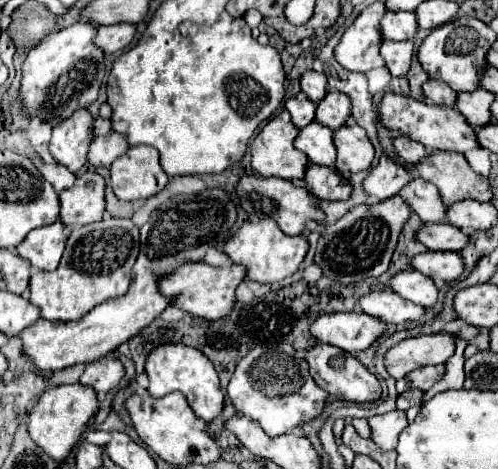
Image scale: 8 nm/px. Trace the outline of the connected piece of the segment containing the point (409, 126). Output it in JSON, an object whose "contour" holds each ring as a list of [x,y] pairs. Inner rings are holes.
{"contour":[[[387,93],[379,105],[379,113],[381,113],[381,123],[397,133],[403,133],[419,143],[423,143],[425,147],[429,147],[431,151],[455,151],[465,155],[471,149],[479,149],[481,145],[477,143],[477,133],[475,129],[465,123],[465,117],[457,111],[457,109],[449,109],[449,107],[433,107],[427,105],[423,101],[415,101],[409,99],[405,95],[393,95]]]}

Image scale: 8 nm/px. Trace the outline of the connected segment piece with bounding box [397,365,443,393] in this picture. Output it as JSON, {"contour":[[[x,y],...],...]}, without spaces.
{"contour":[[[429,365],[429,367],[417,367],[415,371],[411,371],[409,375],[405,375],[405,379],[397,381],[397,391],[403,393],[405,387],[421,387],[421,389],[429,389],[435,383],[435,377],[439,379],[443,375],[443,367],[441,365]]]}

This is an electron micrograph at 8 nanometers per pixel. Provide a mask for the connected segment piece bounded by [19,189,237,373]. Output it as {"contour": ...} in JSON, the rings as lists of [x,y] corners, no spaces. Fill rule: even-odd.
{"contour":[[[205,189],[199,195],[175,195],[161,207],[157,207],[149,221],[141,227],[141,251],[133,265],[133,281],[125,297],[103,301],[101,305],[93,307],[85,317],[77,321],[47,321],[39,319],[33,327],[27,327],[19,337],[23,339],[23,353],[35,363],[39,371],[59,371],[65,367],[73,367],[77,363],[89,363],[95,361],[101,355],[107,355],[111,349],[119,347],[121,343],[129,341],[133,335],[143,331],[147,325],[151,325],[171,303],[173,297],[165,297],[159,291],[159,279],[165,275],[171,275],[177,267],[185,263],[203,261],[209,247],[221,247],[231,237],[231,227],[237,221],[237,205],[233,203],[231,195],[223,189]]]}

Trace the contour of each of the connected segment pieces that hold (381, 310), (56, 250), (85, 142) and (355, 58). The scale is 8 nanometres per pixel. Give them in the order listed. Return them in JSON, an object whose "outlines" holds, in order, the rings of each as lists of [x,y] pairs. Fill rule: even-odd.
{"outlines":[[[[375,291],[359,299],[359,309],[365,313],[383,319],[389,325],[405,325],[405,323],[417,323],[425,317],[427,309],[417,307],[415,303],[409,303],[407,299],[401,299],[395,291]]],[[[55,221],[51,225],[29,231],[25,241],[19,243],[17,251],[21,257],[31,261],[35,269],[53,271],[61,261],[65,243],[67,243],[67,229],[61,221]]],[[[81,107],[81,111],[75,111],[69,119],[53,127],[49,151],[57,163],[69,167],[73,173],[87,163],[87,149],[93,141],[93,121],[91,111]]],[[[375,1],[347,27],[335,49],[335,59],[345,69],[367,73],[375,67],[385,65],[379,53],[379,47],[383,43],[381,15],[385,15],[385,11],[385,3]]]]}

